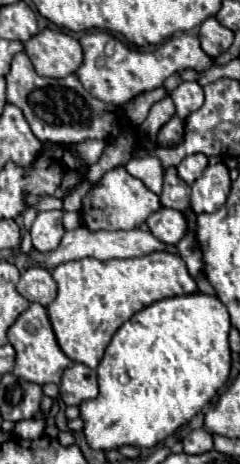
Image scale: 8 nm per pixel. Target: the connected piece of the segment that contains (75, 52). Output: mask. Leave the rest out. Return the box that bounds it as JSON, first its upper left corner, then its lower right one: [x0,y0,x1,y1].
[23,28,83,78]

